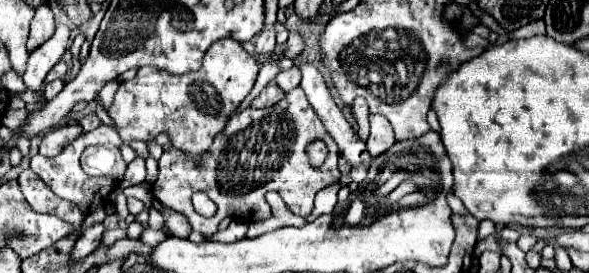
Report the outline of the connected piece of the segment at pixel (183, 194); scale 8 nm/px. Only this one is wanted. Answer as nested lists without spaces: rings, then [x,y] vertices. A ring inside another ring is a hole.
[[[297,87],[285,95],[281,103],[273,109],[247,109],[247,115],[235,113],[225,131],[217,135],[213,147],[207,151],[203,163],[193,163],[183,151],[169,149],[159,159],[159,179],[155,181],[153,195],[167,207],[183,213],[193,231],[203,235],[213,235],[221,219],[245,219],[245,221],[259,221],[271,217],[271,207],[265,199],[269,191],[277,191],[291,213],[307,217],[313,209],[313,199],[317,191],[323,187],[337,183],[341,173],[337,169],[339,151],[325,127],[321,127],[315,111],[309,107],[305,93]],[[313,141],[325,141],[327,145],[327,159],[323,169],[313,167],[307,157],[307,145]],[[193,191],[203,191],[209,199],[217,205],[217,213],[211,219],[201,217],[193,205],[191,195]]]

